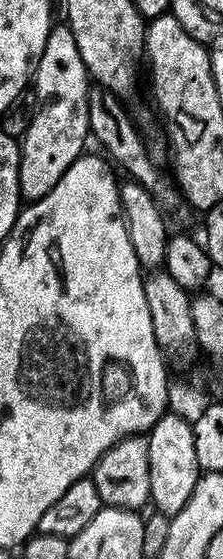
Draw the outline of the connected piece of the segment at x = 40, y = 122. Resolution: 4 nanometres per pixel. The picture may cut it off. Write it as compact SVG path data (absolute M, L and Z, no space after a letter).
M57 24L47 36L47 48L37 65L37 111L25 130L25 139L20 139L21 163L19 164L19 188L22 199L37 202L55 184L59 184L63 172L75 164L75 160L86 153L85 141L90 141L88 124L88 98L91 91L89 69L79 56L75 36L68 25Z

